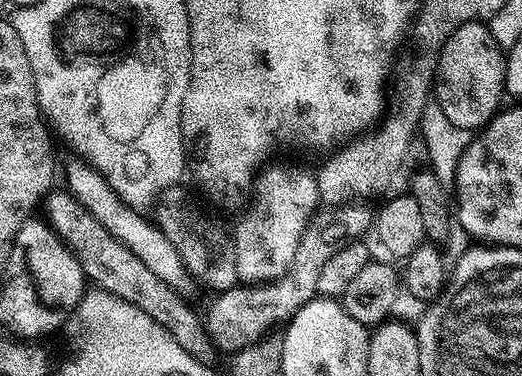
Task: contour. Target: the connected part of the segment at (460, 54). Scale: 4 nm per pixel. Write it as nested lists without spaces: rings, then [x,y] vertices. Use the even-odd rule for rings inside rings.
[[[468,22],[444,42],[438,55],[438,74],[434,77],[432,92],[453,125],[469,130],[485,128],[499,111],[498,103],[506,92],[506,56],[493,37],[489,23]]]

